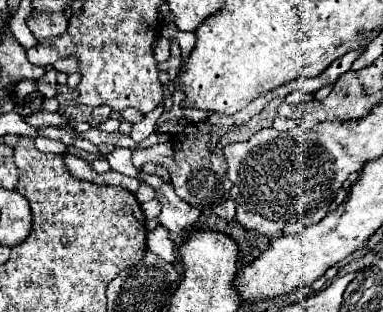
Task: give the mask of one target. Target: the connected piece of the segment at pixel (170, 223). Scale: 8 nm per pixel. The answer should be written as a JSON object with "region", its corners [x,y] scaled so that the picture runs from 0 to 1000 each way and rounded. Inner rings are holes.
{"region":[[[420,587],[405,612],[405,631],[420,651],[420,689],[415,715],[441,734],[441,760],[457,785],[473,785],[483,772],[483,753],[493,734],[504,734],[509,708],[525,696],[520,670],[499,663],[488,644],[467,638],[452,612],[446,587]]]}

